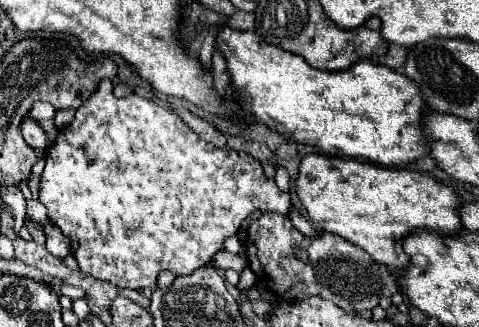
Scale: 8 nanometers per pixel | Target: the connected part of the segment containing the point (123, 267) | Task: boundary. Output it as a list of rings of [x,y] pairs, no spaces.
[[[110,79],[100,81],[96,91],[76,111],[74,121],[68,127],[60,129],[54,147],[48,149],[48,153],[46,153],[46,167],[42,171],[42,183],[40,183],[40,193],[38,193],[38,199],[48,209],[48,219],[52,223],[56,223],[60,227],[60,231],[68,237],[72,255],[76,257],[82,273],[86,273],[90,277],[96,277],[100,281],[108,281],[108,283],[112,283],[116,287],[128,287],[128,289],[136,289],[136,291],[154,289],[160,271],[172,271],[176,277],[180,277],[180,275],[194,273],[202,265],[208,265],[212,261],[214,253],[218,253],[224,247],[224,241],[238,233],[240,223],[252,211],[260,209],[260,211],[276,211],[276,213],[282,213],[282,215],[288,213],[290,193],[280,191],[278,185],[274,183],[274,179],[268,179],[264,175],[260,163],[254,157],[250,157],[244,151],[234,151],[234,149],[228,149],[228,147],[224,147],[224,149],[214,147],[212,143],[206,143],[206,141],[198,139],[196,133],[190,127],[186,127],[182,123],[182,119],[178,115],[174,115],[170,109],[158,107],[150,99],[138,97],[136,93],[126,95],[126,97],[116,97],[112,93],[112,89],[114,89],[114,85],[112,85]]]

